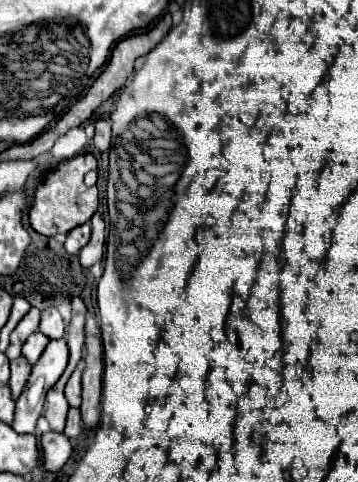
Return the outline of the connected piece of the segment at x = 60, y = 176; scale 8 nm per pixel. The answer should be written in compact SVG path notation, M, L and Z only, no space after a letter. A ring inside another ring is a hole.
M80 154L70 160L60 162L52 172L46 174L44 182L36 186L34 202L28 210L30 226L42 234L42 236L54 236L58 232L66 234L64 248L68 254L78 254L84 244L88 244L90 236L90 224L84 224L92 218L92 214L98 210L98 190L88 188L84 184L85 174L97 170L97 160L92 154ZM80 224L80 226L78 226ZM76 226L76 228L74 228Z

